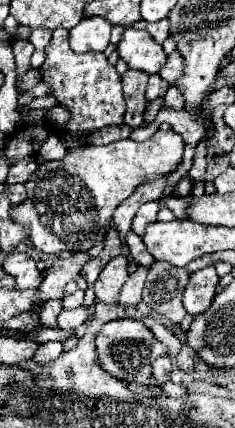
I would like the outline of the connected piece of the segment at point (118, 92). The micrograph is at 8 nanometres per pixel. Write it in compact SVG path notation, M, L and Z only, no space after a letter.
M65 28L53 30L51 42L45 46L47 58L41 66L41 78L51 88L51 96L55 96L57 102L71 112L71 120L63 128L63 132L69 132L73 136L87 136L107 126L121 126L125 116L125 98L121 76L117 74L115 66L107 62L107 56L103 52L75 54L69 48L67 38L69 32Z

